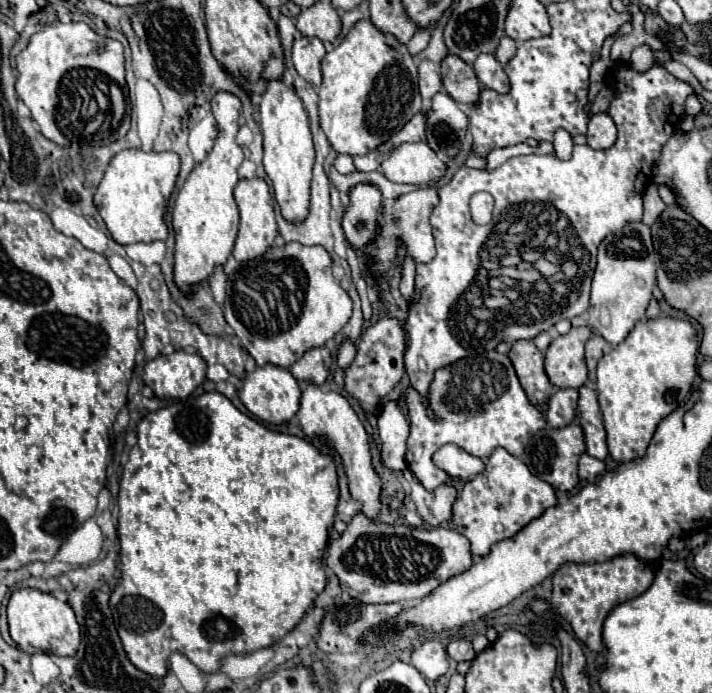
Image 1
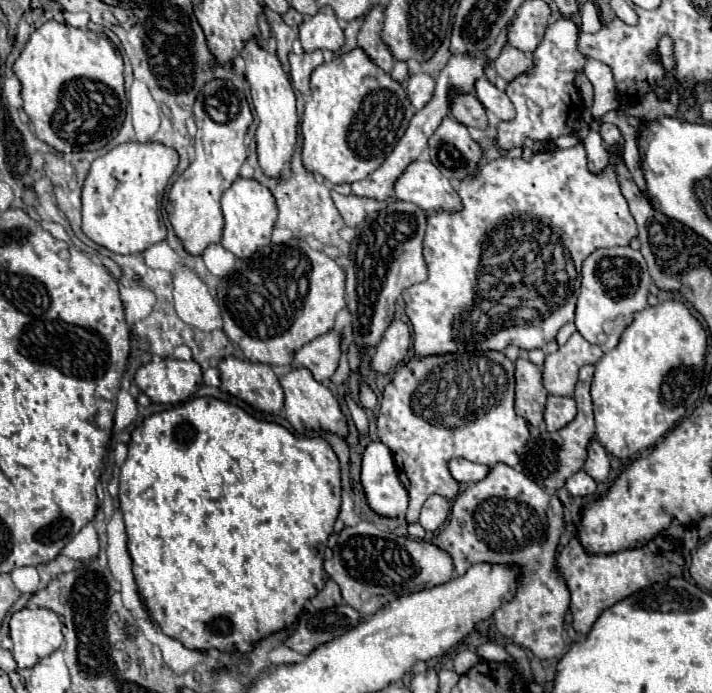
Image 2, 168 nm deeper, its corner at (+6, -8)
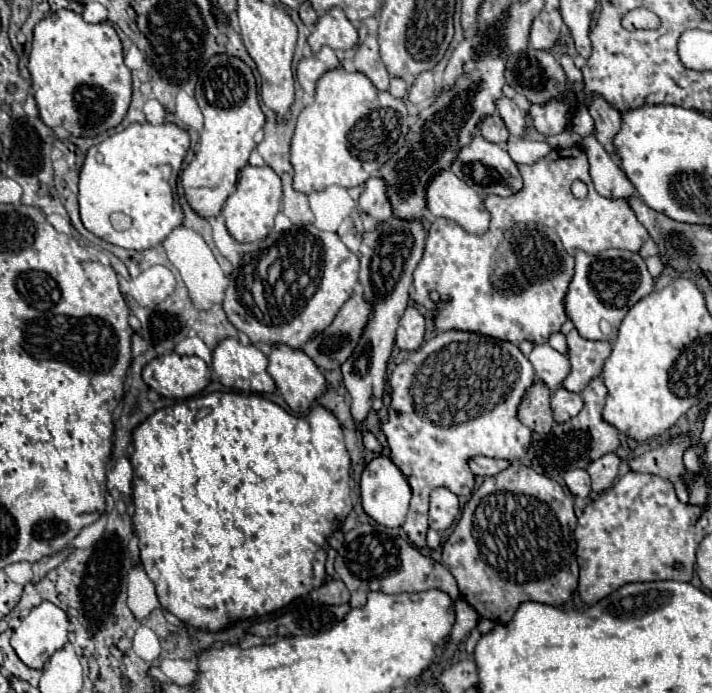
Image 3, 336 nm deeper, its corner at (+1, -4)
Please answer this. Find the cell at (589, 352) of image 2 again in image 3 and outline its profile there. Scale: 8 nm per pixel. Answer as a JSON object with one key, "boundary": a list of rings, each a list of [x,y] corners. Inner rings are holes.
{"boundary":[[[572,330],[568,336],[568,360],[572,364],[572,372],[564,380],[564,388],[570,392],[582,392],[588,382],[602,374],[602,364],[610,356],[610,342],[594,342],[584,340],[576,330]]]}

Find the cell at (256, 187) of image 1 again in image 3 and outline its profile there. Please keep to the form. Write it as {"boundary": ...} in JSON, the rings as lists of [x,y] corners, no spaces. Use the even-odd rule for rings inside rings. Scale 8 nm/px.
{"boundary":[[[246,164],[240,170],[238,188],[232,196],[228,196],[224,204],[224,218],[226,228],[238,242],[254,242],[264,240],[268,232],[274,228],[274,216],[280,210],[280,198],[282,198],[282,184],[278,174],[270,166],[250,166]]]}

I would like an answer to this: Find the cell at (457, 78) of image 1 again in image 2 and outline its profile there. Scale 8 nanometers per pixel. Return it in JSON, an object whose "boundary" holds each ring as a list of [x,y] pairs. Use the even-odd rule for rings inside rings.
{"boundary":[[[453,90],[453,102],[451,102],[451,116],[455,116],[461,124],[485,130],[487,128],[487,116],[483,104],[473,94],[457,94]]]}

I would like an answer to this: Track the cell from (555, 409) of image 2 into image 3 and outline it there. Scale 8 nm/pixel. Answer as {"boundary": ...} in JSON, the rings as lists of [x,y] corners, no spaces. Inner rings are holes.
{"boundary":[[[556,388],[552,394],[552,412],[554,412],[554,420],[558,424],[574,418],[578,412],[582,410],[582,396],[568,392],[566,388]]]}

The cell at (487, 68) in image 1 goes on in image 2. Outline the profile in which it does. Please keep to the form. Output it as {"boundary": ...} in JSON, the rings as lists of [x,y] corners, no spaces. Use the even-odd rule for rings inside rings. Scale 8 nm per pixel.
{"boundary":[[[479,78],[477,86],[475,86],[475,94],[479,98],[479,102],[491,110],[499,120],[511,120],[515,116],[513,104],[509,100],[509,96],[499,90],[497,86],[493,86],[487,78]]]}

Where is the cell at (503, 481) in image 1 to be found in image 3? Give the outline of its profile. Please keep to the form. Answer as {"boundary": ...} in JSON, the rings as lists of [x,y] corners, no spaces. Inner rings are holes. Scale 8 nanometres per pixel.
{"boundary":[[[510,466],[498,476],[486,478],[472,494],[462,510],[462,516],[442,548],[442,564],[454,576],[462,598],[486,620],[506,624],[514,616],[518,604],[534,600],[542,604],[564,604],[578,584],[578,562],[574,542],[574,502],[564,494],[564,488],[552,478],[534,472],[532,468]]]}

